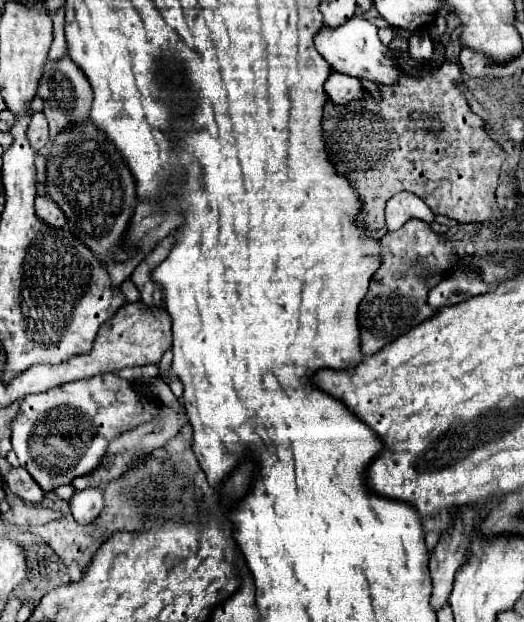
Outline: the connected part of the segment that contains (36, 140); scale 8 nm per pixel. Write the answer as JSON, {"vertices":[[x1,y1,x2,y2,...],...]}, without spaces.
{"vertices":[[42,111,32,115,28,131,26,131,26,137,28,137,28,141,30,141,30,145,32,145,34,151,40,151,40,149,46,147,46,143,48,143,50,137,48,137,48,121,46,121,46,117,44,117]]}

